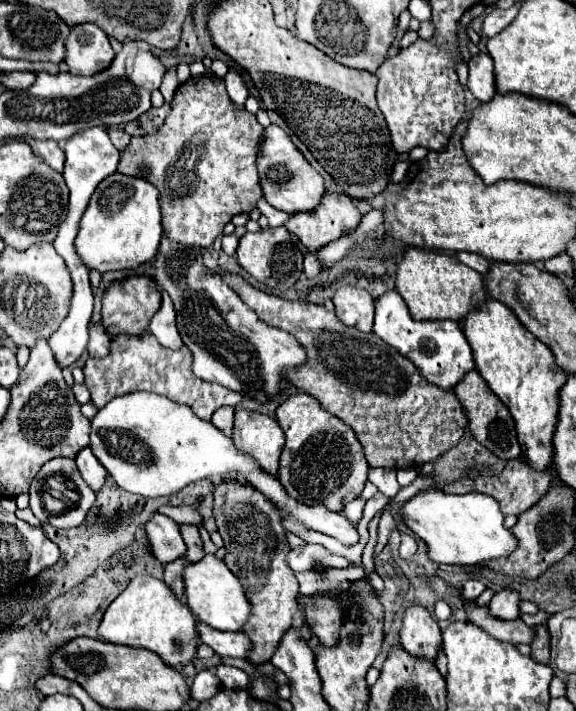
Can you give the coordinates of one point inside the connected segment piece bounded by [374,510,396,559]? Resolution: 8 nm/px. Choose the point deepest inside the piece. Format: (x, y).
(387, 523)

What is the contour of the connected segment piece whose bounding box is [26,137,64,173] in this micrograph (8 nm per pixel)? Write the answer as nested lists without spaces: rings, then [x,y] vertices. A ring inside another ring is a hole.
[[[26,137],[26,143],[32,147],[34,155],[38,155],[48,167],[62,173],[64,169],[64,151],[54,141],[36,141],[32,137]]]

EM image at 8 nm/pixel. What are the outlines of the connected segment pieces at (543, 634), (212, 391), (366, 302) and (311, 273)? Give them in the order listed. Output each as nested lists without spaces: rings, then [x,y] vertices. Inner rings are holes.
[[[536,625],[534,629],[534,639],[530,643],[530,657],[538,663],[548,663],[550,661],[550,633],[546,625]]]
[[[152,333],[142,335],[116,335],[112,339],[112,347],[108,357],[104,359],[88,359],[84,365],[86,387],[92,395],[92,403],[102,409],[110,399],[134,393],[134,391],[150,391],[158,395],[166,395],[176,403],[190,405],[190,409],[204,421],[210,421],[212,413],[224,405],[238,405],[242,401],[242,393],[234,393],[218,383],[206,383],[192,373],[192,355],[188,347],[180,347],[176,351],[158,345]]]
[[[344,285],[334,293],[332,301],[334,301],[334,307],[336,307],[336,317],[342,323],[356,327],[364,333],[372,331],[374,299],[368,291],[354,287],[354,285]]]
[[[308,253],[308,255],[304,257],[304,275],[306,275],[308,279],[312,279],[312,277],[316,277],[318,271],[320,271],[320,265],[318,265],[314,253]]]

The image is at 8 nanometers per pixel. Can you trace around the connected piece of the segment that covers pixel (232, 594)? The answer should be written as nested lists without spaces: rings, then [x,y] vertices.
[[[204,555],[202,561],[186,565],[184,583],[186,583],[186,603],[202,623],[220,631],[232,633],[242,631],[242,627],[252,615],[252,605],[246,599],[240,581],[232,575],[232,571],[224,565],[224,561],[216,559],[214,555]]]

